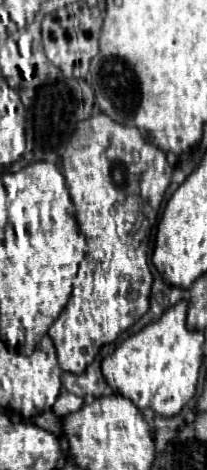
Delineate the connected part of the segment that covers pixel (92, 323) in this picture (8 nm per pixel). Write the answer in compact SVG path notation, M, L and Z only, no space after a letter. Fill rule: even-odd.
M95 113L77 123L61 165L77 211L79 231L85 235L85 257L67 309L51 325L49 337L55 343L61 369L79 375L101 347L115 342L119 333L129 329L149 309L153 275L147 263L147 243L151 227L143 213L143 199L151 199L151 217L157 217L155 207L159 209L163 201L173 169L165 153L151 145L135 127L123 127L105 113ZM137 231L145 233L143 241L137 241Z

